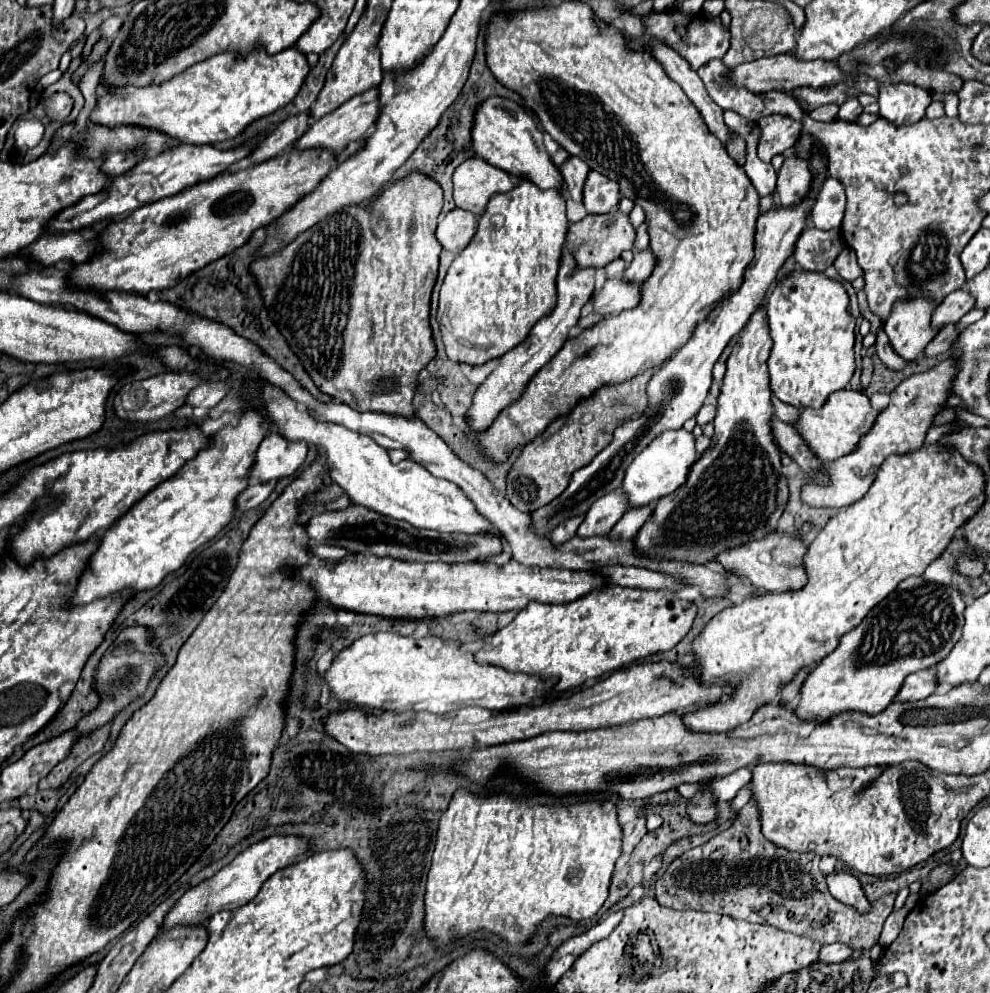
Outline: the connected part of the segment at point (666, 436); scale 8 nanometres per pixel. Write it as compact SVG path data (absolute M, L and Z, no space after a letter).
M679 428L679 430L667 430L661 436L657 436L627 468L621 488L627 496L629 508L647 506L655 502L657 498L675 492L687 480L687 472L695 460L697 460L695 438L691 432Z

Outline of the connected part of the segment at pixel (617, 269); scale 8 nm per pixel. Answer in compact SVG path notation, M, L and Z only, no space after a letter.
M617 258L617 260L613 260L613 262L609 262L609 264L605 266L607 278L619 278L619 276L623 274L623 270L625 270L625 262L623 262L621 258Z

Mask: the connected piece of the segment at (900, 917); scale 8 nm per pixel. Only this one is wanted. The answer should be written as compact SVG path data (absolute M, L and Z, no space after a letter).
M909 894L905 906L903 906L901 910L889 914L889 918L885 920L885 926L883 926L883 932L881 932L881 938L879 938L879 944L881 944L883 948L887 948L887 944L891 944L891 942L895 940L895 936L901 932L901 928L903 928L903 920L905 920L907 912L915 906L917 898L919 898L919 894Z

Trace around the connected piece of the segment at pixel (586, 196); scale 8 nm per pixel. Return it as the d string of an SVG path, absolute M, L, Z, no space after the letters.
M591 170L583 188L583 204L591 214L605 214L617 208L621 200L617 182L609 180L607 176Z

